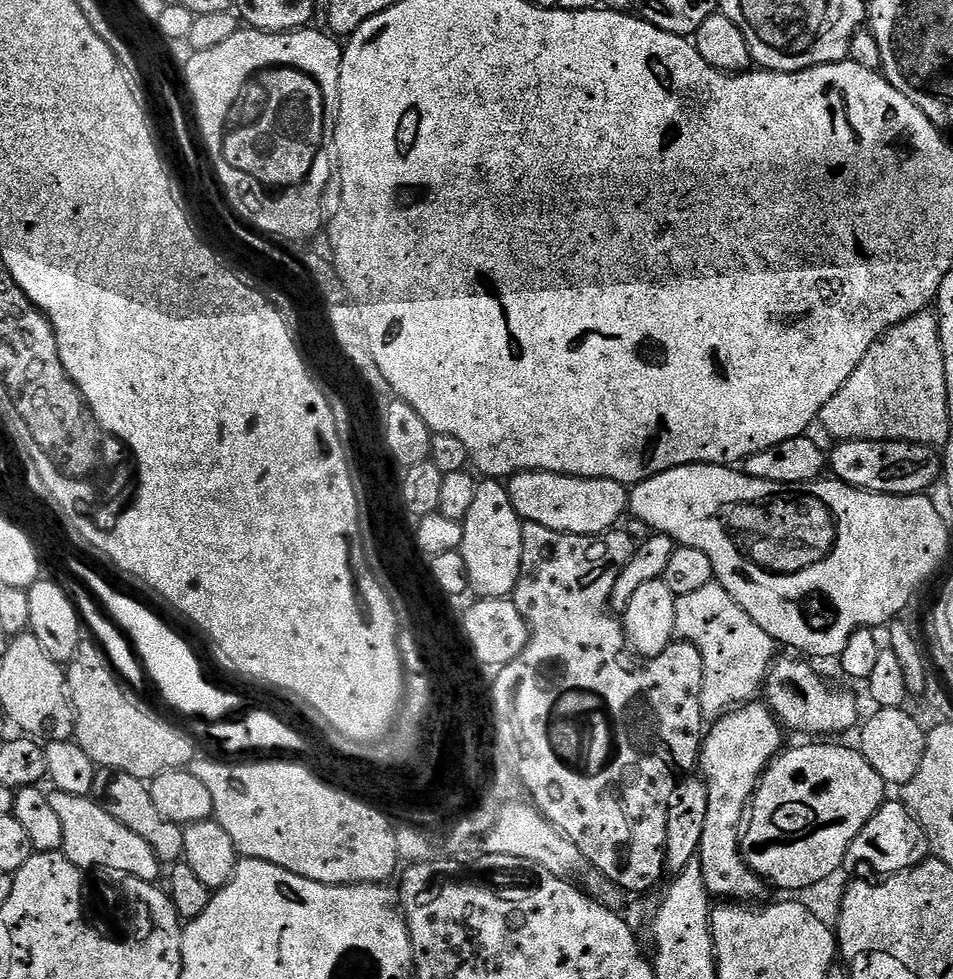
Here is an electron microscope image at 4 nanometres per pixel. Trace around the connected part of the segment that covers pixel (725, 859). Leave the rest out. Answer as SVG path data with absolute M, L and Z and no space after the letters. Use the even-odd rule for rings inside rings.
M758 703L741 704L727 712L721 720L715 721L703 737L698 757L698 772L708 792L706 830L702 830L698 857L709 895L712 898L724 896L720 898L728 902L759 901L756 899L766 889L765 881L754 870L750 870L741 858L740 838L756 785L760 783L760 777L768 765L785 747L785 733L767 703Z

